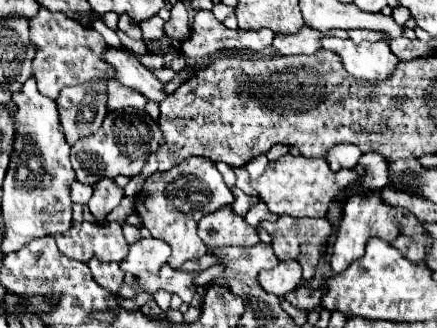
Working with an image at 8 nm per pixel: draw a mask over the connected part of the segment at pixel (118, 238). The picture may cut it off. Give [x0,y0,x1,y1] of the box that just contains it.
[54,221,128,263]

